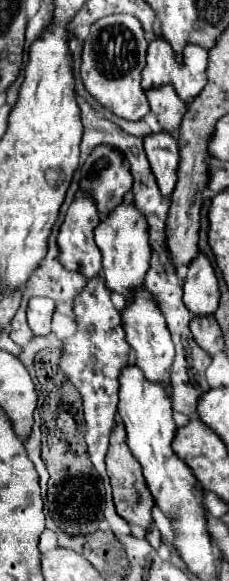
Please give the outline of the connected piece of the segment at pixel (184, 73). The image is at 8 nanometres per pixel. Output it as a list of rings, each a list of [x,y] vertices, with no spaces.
[[[151,40],[149,48],[147,48],[147,66],[143,68],[143,90],[149,90],[149,86],[163,86],[163,84],[173,84],[179,98],[187,104],[191,98],[197,98],[197,94],[201,94],[201,90],[205,88],[205,78],[207,78],[207,50],[201,46],[187,46],[185,50],[185,64],[179,64],[175,60],[175,54],[171,50],[171,46],[163,40]]]

